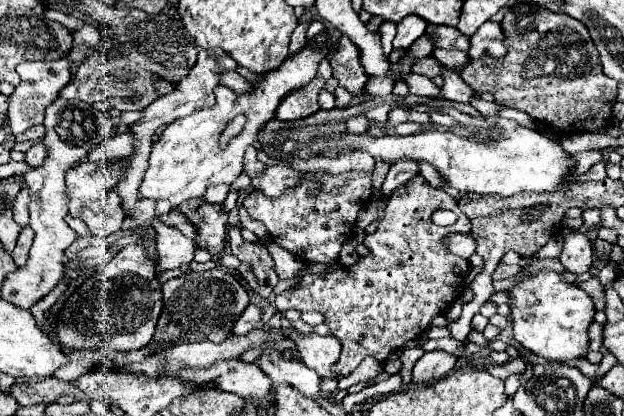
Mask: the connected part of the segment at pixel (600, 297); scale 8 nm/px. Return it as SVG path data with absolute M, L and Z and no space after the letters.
M592 276L586 282L580 282L578 288L582 288L584 292L588 292L588 296L592 298L596 310L604 310L604 288L602 288L602 284L600 284L600 280L596 276Z

